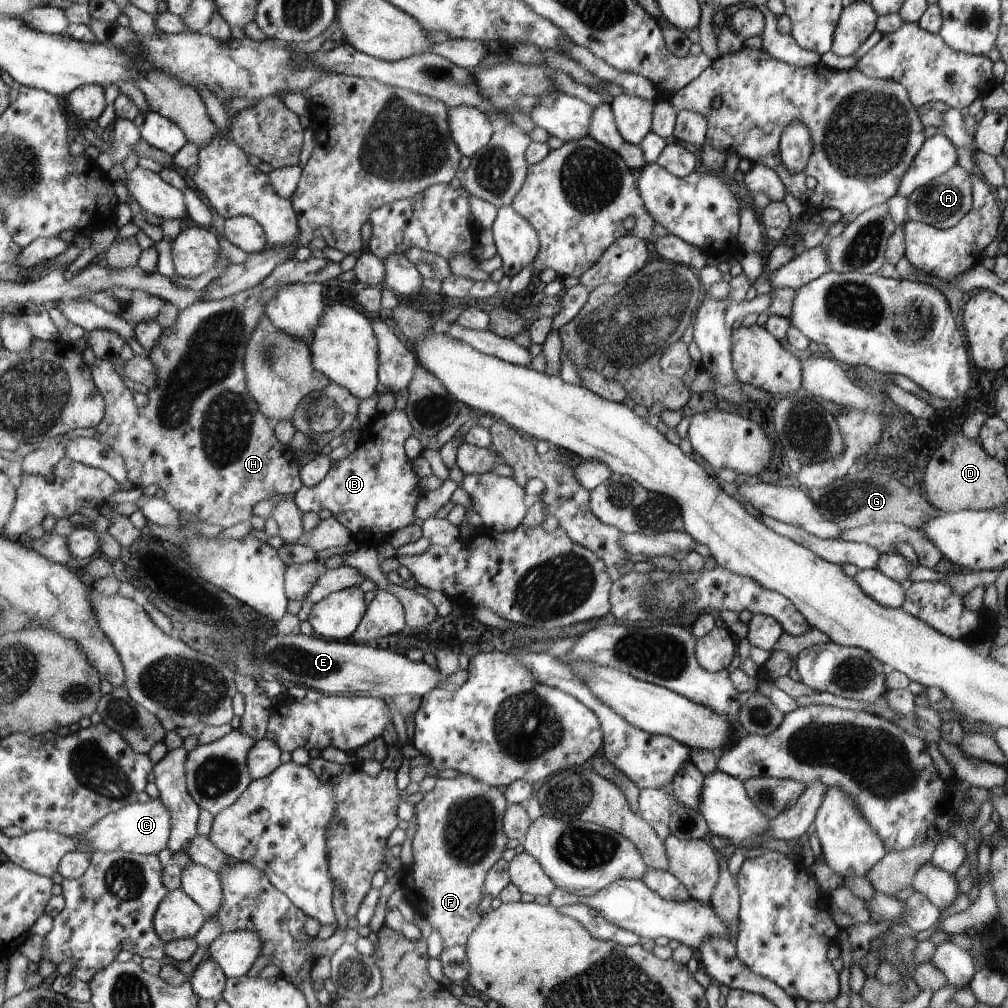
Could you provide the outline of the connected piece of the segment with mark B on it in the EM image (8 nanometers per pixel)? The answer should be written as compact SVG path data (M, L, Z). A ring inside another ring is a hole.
M394 409L384 415L376 415L363 431L356 450L346 458L332 463L330 471L317 486L300 488L295 493L293 502L303 514L330 510L332 517L352 532L360 546L371 546L376 549L386 544L396 530L402 530L416 522L414 508L420 500L420 486L418 486L420 478L414 472L412 462L406 455L406 443L410 437L413 437L412 433L412 422L404 411Z

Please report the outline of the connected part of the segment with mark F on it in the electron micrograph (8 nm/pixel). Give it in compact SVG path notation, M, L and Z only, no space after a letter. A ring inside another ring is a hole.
M460 773L454 780L450 780L450 778L438 778L436 786L422 798L422 802L418 802L418 804L415 805L416 836L415 838L412 838L414 864L412 864L411 869L402 870L394 885L400 887L408 901L415 907L416 912L430 922L432 931L438 930L438 932L440 932L440 936L442 936L442 940L444 940L443 950L457 945L465 946L466 942L468 942L468 936L472 934L474 928L476 928L476 926L480 924L480 920L482 920L483 915L480 914L480 903L483 902L482 892L485 892L486 876L488 875L490 868L492 868L498 860L503 858L502 852L507 850L506 842L508 842L508 838L506 838L505 830L502 830L502 820L500 820L500 818L502 818L502 814L505 814L508 811L509 806L510 803L506 800L504 790L494 787L493 785L485 784L482 780L476 780L476 778L472 778L472 776L466 776L466 774Z

